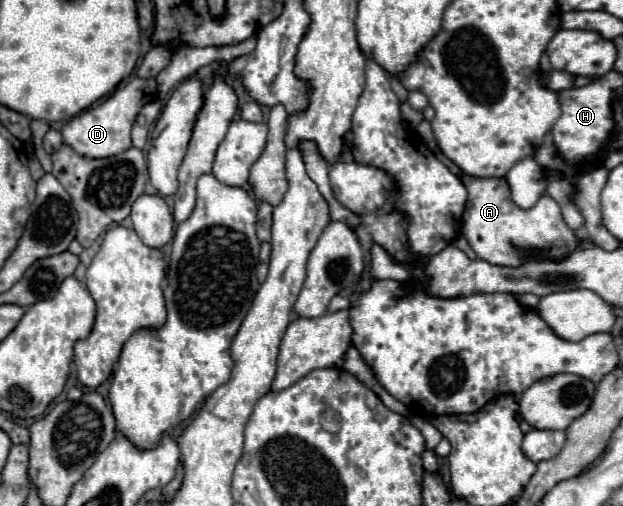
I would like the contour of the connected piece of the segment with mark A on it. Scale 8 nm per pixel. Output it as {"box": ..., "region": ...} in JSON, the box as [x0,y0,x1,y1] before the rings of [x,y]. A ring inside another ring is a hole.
{"box":[462,176,578,266],"region":[[[462,176],[468,190],[468,202],[462,216],[462,236],[468,240],[480,260],[496,266],[522,266],[524,250],[542,250],[550,260],[562,260],[578,248],[578,236],[562,218],[556,200],[542,196],[530,210],[520,210],[510,200],[510,188],[504,178],[476,178]]]}

